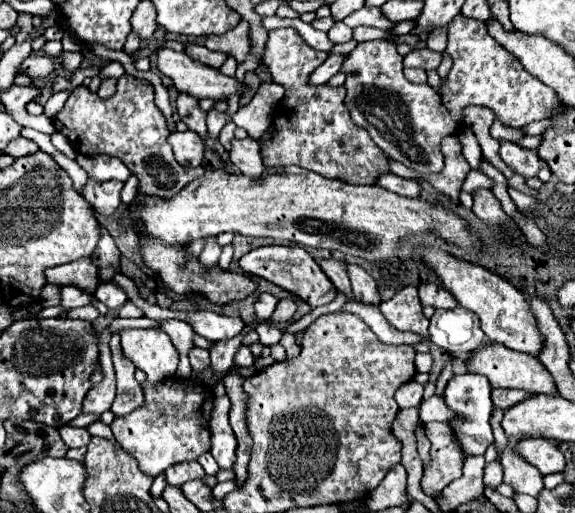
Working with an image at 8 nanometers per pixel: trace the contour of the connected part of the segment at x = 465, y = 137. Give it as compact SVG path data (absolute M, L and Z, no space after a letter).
M463 126L463 128L459 128L457 138L459 138L461 146L463 146L463 156L465 156L465 160L469 162L469 166L475 168L475 170L479 170L479 162L481 162L481 146L479 146L479 142L477 142L473 130L467 128L467 126Z

